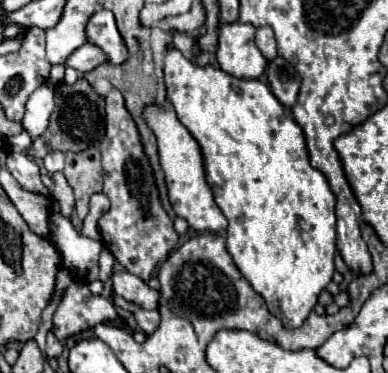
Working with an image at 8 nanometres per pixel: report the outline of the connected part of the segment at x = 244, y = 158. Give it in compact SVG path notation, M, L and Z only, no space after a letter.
M167 48L167 52L165 52L165 70L163 72L165 72L167 98L171 100L179 122L193 134L193 138L199 142L201 152L205 156L207 182L209 182L209 186L211 186L211 190L215 194L217 206L221 208L221 212L225 214L225 218L229 222L229 226L227 226L227 250L229 250L235 266L245 276L245 280L251 284L251 288L259 296L263 296L263 300L267 302L267 308L271 310L271 314L275 314L283 322L283 326L287 326L287 330L299 328L307 320L309 312L315 308L321 290L331 282L331 276L335 272L333 256L335 256L335 220L337 220L335 218L335 196L333 196L333 192L329 188L327 178L323 178L323 174L309 164L309 154L307 154L307 148L305 148L303 130L299 128L299 124L293 118L289 118L285 114L285 110L279 104L279 100L271 94L269 86L263 84L261 80L239 80L237 82L235 78L231 78L229 74L225 74L223 70L219 70L219 68L215 68L211 64L205 66L205 68L199 68L175 48Z

